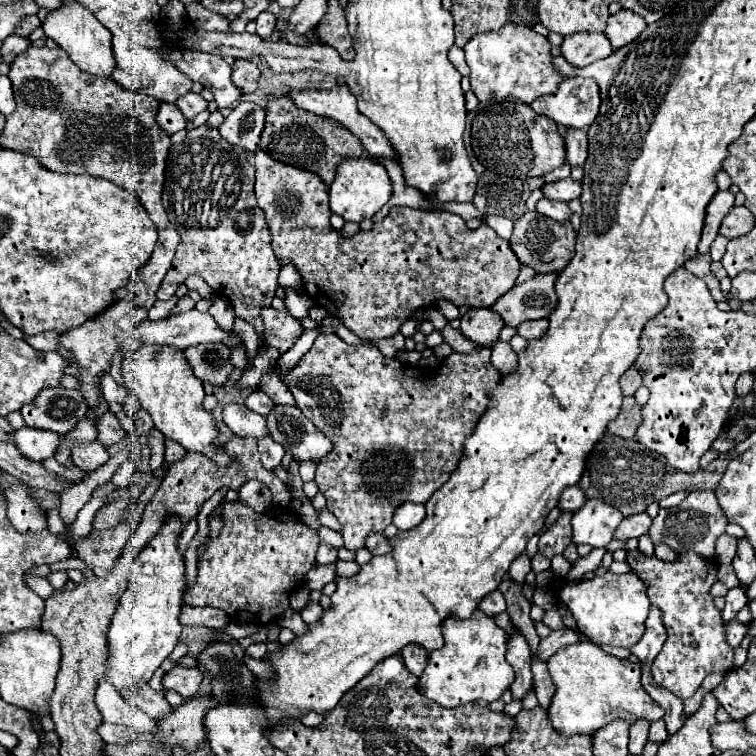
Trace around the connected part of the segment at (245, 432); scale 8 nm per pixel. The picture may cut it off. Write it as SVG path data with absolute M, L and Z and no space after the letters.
M227 403L223 407L223 423L237 435L237 437L265 437L265 417L259 413L249 411L245 405Z

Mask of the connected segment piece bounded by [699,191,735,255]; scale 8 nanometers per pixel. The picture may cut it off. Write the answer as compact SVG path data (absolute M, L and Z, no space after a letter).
M719 191L709 207L707 207L707 217L705 217L705 227L703 227L703 235L699 241L699 253L701 255L709 255L709 245L715 241L719 225L723 221L723 217L729 213L729 209L733 207L735 195L731 191Z

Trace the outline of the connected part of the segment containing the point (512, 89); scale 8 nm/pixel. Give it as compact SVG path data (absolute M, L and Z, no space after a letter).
M507 23L497 31L487 31L475 35L465 47L465 61L471 69L469 81L475 97L485 101L519 101L533 103L537 97L545 93L553 93L557 89L557 81L561 75L553 67L551 43L547 37L535 33L531 27L523 27L517 23Z

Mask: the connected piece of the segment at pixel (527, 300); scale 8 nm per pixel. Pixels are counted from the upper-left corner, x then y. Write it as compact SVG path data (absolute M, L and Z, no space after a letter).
M535 275L531 281L515 285L497 299L491 309L501 315L507 327L517 327L529 319L549 317L557 305L555 277L557 275Z

